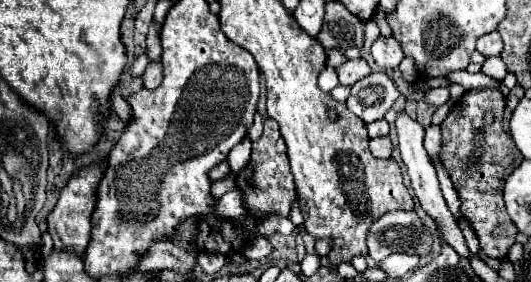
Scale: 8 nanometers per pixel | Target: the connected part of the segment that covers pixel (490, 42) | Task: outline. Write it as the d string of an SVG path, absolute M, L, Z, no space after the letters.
M497 31L489 33L489 35L483 35L477 39L477 51L483 55L483 57L493 57L493 55L499 55L503 51L503 41L499 37Z

